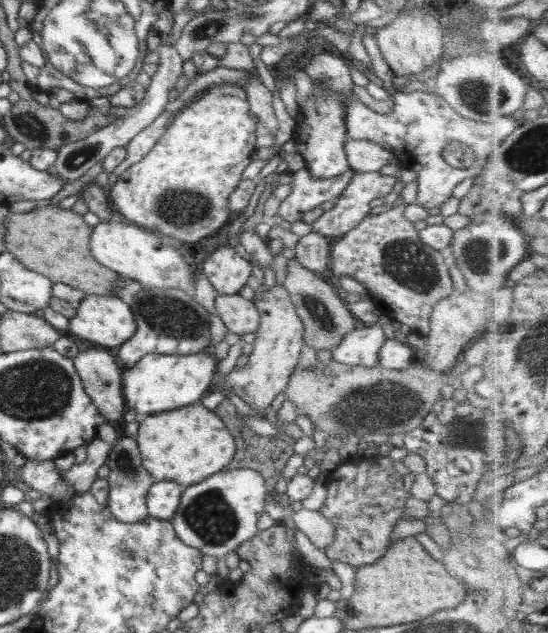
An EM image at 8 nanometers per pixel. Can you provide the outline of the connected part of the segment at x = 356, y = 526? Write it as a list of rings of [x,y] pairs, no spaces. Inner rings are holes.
[[[377,455],[374,469],[364,459],[360,463],[340,463],[326,472],[327,499],[319,512],[335,529],[335,540],[324,551],[332,562],[342,561],[355,569],[374,563],[387,553],[396,521],[405,517],[405,503],[412,496],[403,488],[403,476],[390,463],[389,456]],[[380,460],[388,460],[388,467],[382,467]]]

